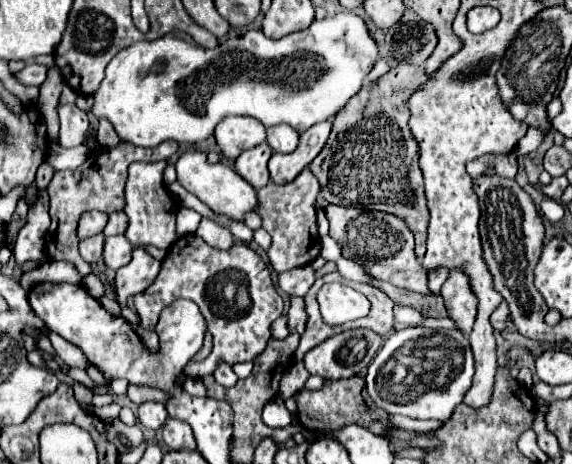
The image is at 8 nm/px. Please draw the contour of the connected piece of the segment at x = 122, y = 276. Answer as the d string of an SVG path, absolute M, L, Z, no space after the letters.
M135 248L133 260L117 270L115 276L115 290L121 302L125 302L129 296L135 296L143 290L147 290L153 280L157 278L161 270L161 262L155 260L147 250Z

